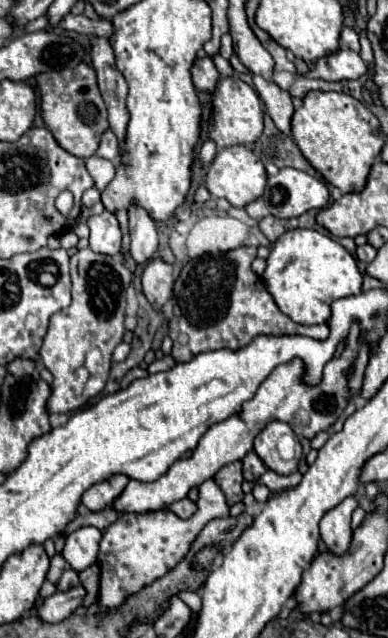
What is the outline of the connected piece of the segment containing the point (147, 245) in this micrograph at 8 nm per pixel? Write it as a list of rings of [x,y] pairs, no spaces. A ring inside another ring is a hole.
[[[130,207],[130,255],[138,265],[146,265],[158,253],[158,233],[150,215],[140,207]]]

